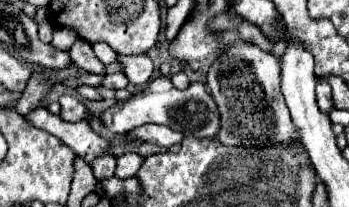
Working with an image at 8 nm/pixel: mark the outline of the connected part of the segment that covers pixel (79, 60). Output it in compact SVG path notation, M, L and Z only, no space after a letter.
M80 40L80 42L76 42L76 44L72 46L70 58L72 58L72 62L74 62L76 66L80 66L80 68L86 70L86 72L104 74L104 64L94 56L92 48L90 48L84 40Z

